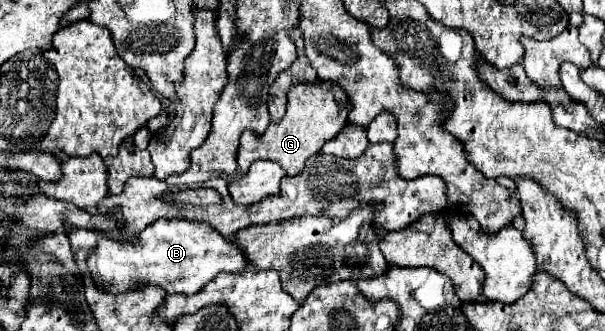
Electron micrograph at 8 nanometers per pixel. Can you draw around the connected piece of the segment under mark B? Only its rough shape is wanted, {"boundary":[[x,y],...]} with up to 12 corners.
{"boundary":[[159,219],[99,237],[93,281],[195,295],[245,257],[207,223]]}

